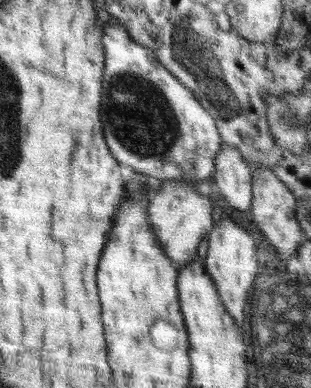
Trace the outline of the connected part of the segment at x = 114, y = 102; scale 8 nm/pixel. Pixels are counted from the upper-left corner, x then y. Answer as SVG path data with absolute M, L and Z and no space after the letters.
M109 23L104 26L102 48L104 48L106 60L104 61L100 120L109 152L120 166L163 181L190 180L192 183L197 183L213 178L216 172L214 160L216 160L216 154L220 152L222 139L215 120L207 110L204 110L204 106L198 102L192 90L184 82L180 82L172 72L168 72L150 48L134 42L128 36L124 26Z

